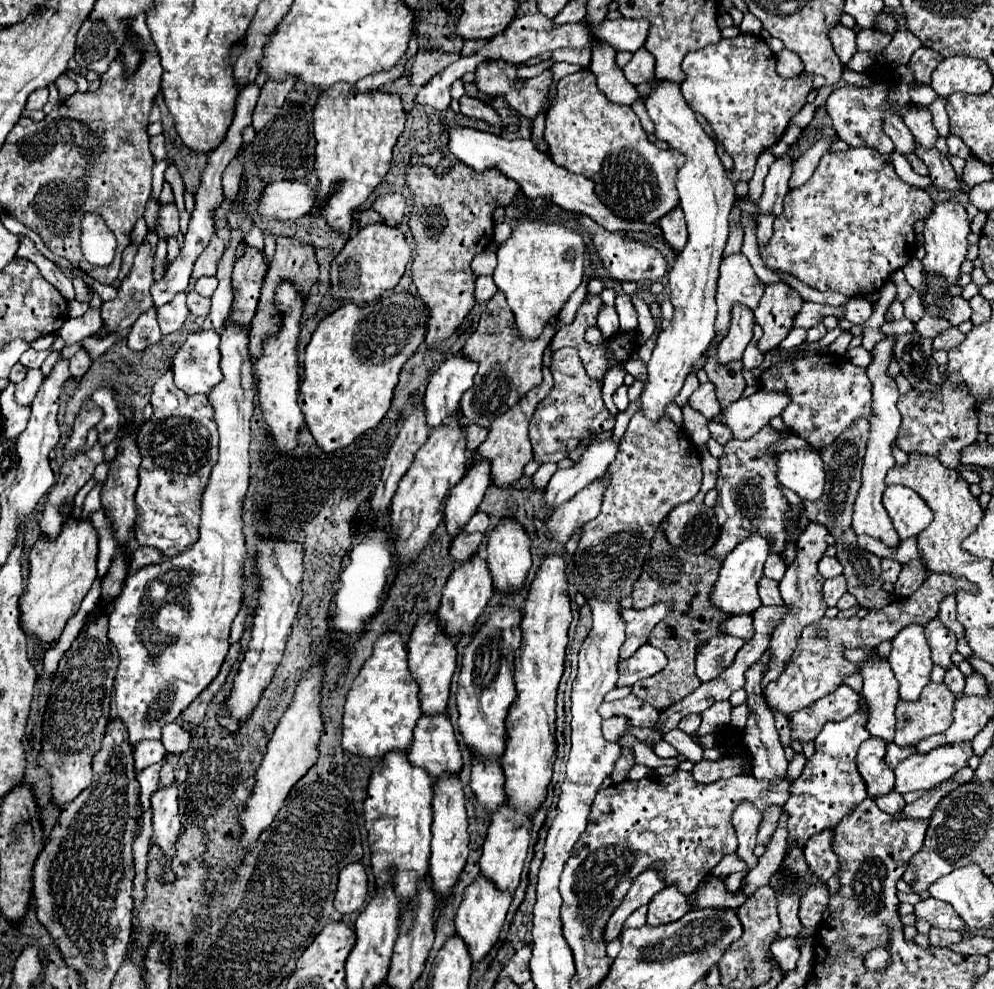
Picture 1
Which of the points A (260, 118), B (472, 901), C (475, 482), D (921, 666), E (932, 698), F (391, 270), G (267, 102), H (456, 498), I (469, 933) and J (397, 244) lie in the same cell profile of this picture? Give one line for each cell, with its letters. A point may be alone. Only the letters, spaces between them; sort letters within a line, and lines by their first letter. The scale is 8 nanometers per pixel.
A G
B I
C H
D
E
F J

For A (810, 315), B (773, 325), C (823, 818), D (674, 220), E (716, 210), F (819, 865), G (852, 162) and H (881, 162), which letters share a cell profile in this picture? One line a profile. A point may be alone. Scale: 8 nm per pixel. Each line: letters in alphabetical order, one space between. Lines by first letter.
A
B
C
D
E
F
G H

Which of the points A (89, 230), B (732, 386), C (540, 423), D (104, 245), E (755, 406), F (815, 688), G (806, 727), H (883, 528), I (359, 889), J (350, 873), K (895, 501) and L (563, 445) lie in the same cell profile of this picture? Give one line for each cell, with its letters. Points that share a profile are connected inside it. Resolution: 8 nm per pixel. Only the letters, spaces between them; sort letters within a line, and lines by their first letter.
A D
B
C L
E
F
G
H
I J
K

